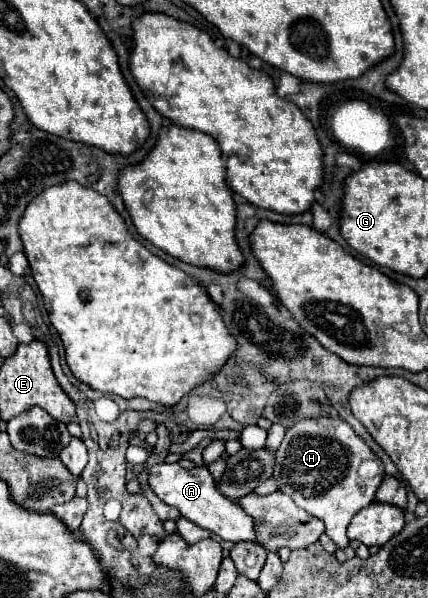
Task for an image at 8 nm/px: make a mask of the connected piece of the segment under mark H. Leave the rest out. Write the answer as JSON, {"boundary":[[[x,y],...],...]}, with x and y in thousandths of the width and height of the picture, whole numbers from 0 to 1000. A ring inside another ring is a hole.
{"boundary":[[[708,701],[666,721],[666,734],[643,758],[638,801],[647,804],[652,821],[759,871],[759,891],[797,918],[815,911],[806,895],[815,871],[839,851],[876,838],[895,798],[895,771],[801,701]]]}

